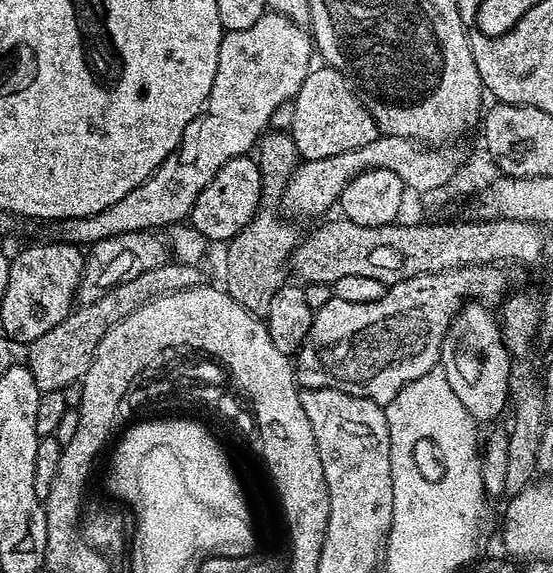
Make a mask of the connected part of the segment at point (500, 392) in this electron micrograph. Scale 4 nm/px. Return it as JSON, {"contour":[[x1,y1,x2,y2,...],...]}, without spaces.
{"contour":[[479,300,465,301,453,318,440,349,439,369,446,372,454,396,462,400,462,408,470,412,477,423,492,422,510,402,510,372,514,359,508,355,500,324,495,313]]}

